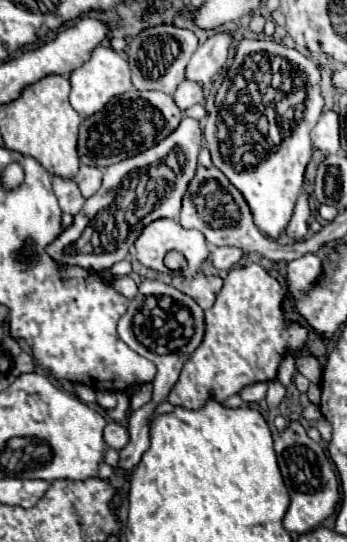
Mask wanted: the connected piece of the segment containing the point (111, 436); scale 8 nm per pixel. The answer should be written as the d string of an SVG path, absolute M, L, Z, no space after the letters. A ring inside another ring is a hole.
M110 421L104 429L104 441L108 443L108 447L120 451L126 443L128 443L128 429L116 421Z

